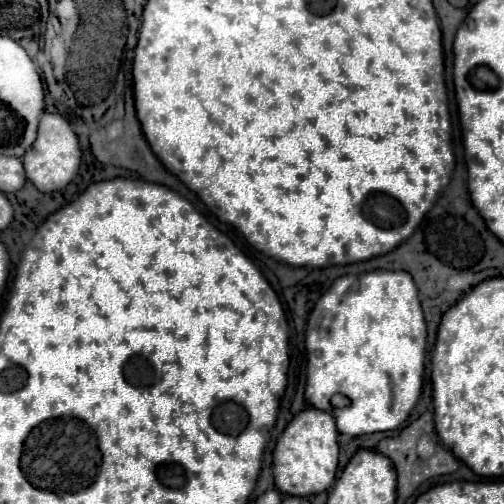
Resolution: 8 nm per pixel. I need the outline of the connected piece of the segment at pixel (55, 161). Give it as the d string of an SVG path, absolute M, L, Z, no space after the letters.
M44 112L40 120L40 128L38 128L38 138L32 144L32 148L26 152L26 156L22 158L26 178L40 192L64 190L76 178L78 168L80 168L80 158L82 158L80 144L78 144L78 136L74 134L72 126L60 114Z

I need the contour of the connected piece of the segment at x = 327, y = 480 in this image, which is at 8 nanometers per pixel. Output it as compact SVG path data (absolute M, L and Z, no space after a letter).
M306 408L294 416L276 442L273 476L276 488L288 496L312 496L328 490L338 468L338 430L332 414Z

